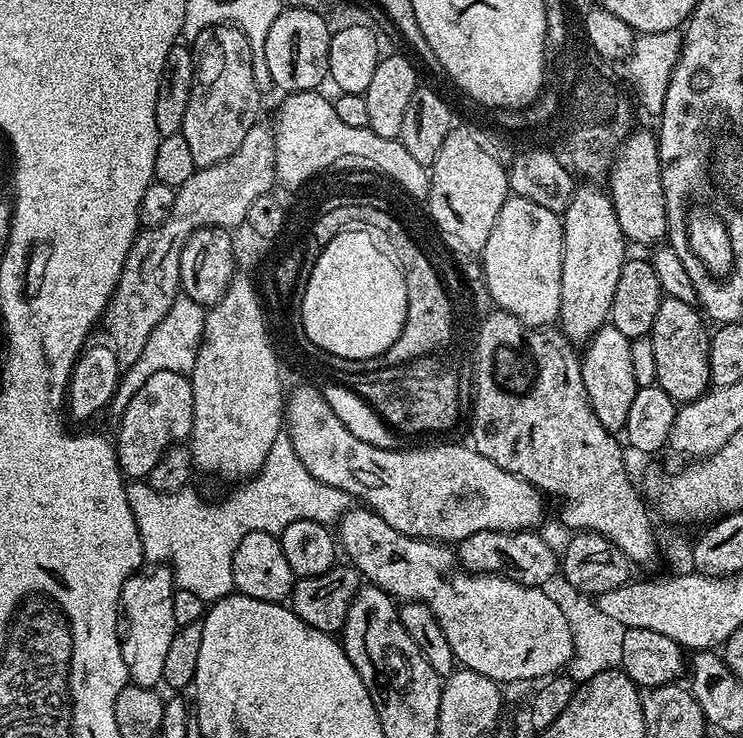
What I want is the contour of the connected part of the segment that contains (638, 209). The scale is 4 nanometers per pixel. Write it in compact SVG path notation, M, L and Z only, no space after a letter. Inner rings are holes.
M639 130L628 133L612 160L606 177L606 188L612 197L612 205L618 214L618 226L622 226L625 241L656 246L667 237L668 219L666 198L662 190L660 145L653 133L652 136Z

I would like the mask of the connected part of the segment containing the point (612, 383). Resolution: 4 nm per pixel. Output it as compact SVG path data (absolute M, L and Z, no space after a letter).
M609 322L592 335L580 356L582 382L586 386L590 406L598 422L602 422L602 426L613 434L623 433L637 389L630 359L631 345L632 341L626 338L626 334Z

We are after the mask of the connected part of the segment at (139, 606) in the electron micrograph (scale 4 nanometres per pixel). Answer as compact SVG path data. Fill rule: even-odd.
M148 566L134 573L122 586L120 607L128 629L123 629L120 649L128 667L131 683L143 688L156 688L163 681L162 665L177 627L174 622L174 573L168 566Z

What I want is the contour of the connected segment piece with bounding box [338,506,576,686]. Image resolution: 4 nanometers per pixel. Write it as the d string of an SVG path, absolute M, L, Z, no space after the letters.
M367 506L349 507L340 517L338 527L338 544L343 555L344 552L348 555L347 563L357 568L367 583L376 585L397 601L425 604L434 618L438 618L438 626L442 626L442 634L446 634L446 642L450 642L450 650L454 650L460 668L486 674L486 678L507 686L515 680L540 682L553 674L563 673L576 655L569 618L539 586L531 588L490 572L469 572L461 564L459 555L448 549L451 547L447 543L402 534Z

